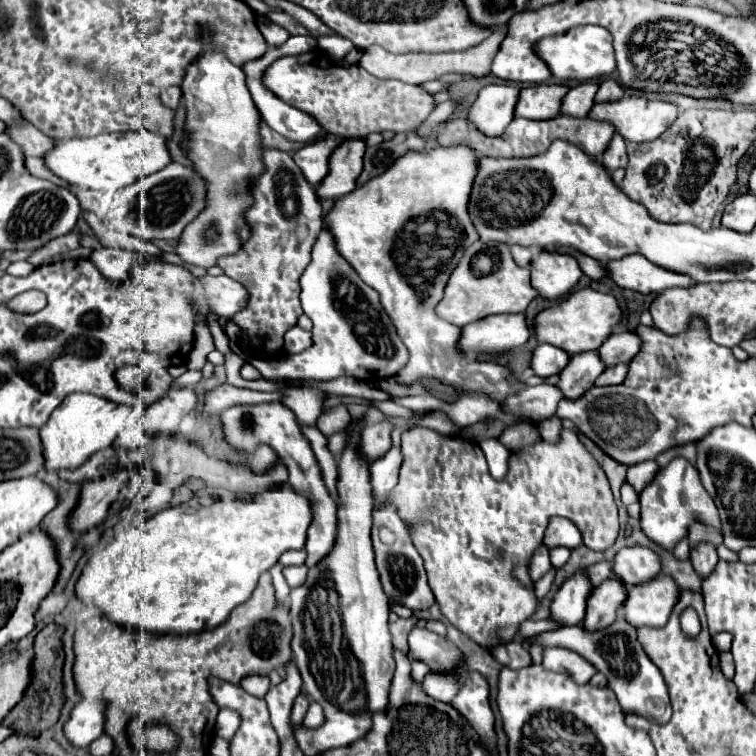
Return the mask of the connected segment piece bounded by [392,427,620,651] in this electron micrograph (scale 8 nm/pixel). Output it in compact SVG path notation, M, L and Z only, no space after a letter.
M416 427L402 433L402 455L404 463L392 501L398 501L402 519L412 525L412 539L424 559L428 585L442 615L486 651L514 641L520 623L536 611L538 603L534 583L528 577L528 561L534 549L542 545L552 515L570 519L580 529L582 543L594 551L606 551L618 537L618 511L608 479L572 429L564 427L556 445L540 441L511 451L508 472L502 481L490 477L484 453L476 443L462 437L444 437L432 429Z

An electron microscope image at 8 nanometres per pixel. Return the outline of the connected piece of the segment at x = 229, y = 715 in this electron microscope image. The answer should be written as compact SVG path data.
M220 709L216 727L218 727L218 735L230 741L234 737L236 729L240 727L240 715L234 709Z

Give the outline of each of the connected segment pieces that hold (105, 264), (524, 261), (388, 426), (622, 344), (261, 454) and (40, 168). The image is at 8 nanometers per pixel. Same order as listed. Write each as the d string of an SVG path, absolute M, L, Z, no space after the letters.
M102 247L90 255L90 259L96 263L98 271L112 281L126 281L130 275L133 262L140 262L140 258L153 258L148 254L124 251L124 249L108 249Z
M516 245L516 247L512 247L512 255L514 255L514 261L516 261L520 267L528 267L534 253L532 253L532 249L528 249L528 247Z
M380 421L376 425L366 425L362 431L362 445L360 451L368 461L376 461L382 457L390 447L390 433L392 433L392 423L390 421Z
M622 331L622 333L614 333L608 337L608 341L604 341L604 345L598 349L602 361L610 367L610 365L618 365L618 363L630 363L632 357L636 357L636 353L640 351L642 341L636 335L636 331Z
M260 445L260 449L256 449L256 453L248 457L248 467L254 473L264 473L264 471L268 471L276 463L276 459L278 457L276 457L274 449L270 449L268 445Z
M26 157L26 169L28 169L28 171L34 175L34 177L48 179L48 181L52 181L52 183L56 183L56 185L64 185L64 187L68 187L68 183L66 183L64 179L60 179L60 177L54 177L54 173L52 173L50 169L46 169L46 165L44 165L44 159Z

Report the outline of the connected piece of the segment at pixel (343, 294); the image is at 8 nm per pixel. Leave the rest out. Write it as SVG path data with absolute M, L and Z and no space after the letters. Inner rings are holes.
M326 227L322 229L316 245L312 247L312 261L310 261L308 269L304 271L304 277L300 277L300 285L302 285L302 293L300 293L302 309L314 323L314 327L312 327L314 345L298 355L282 355L282 357L274 357L274 359L250 359L248 363L252 363L264 379L286 385L284 389L280 389L280 393L284 395L282 403L286 407L290 407L292 413L296 413L296 419L300 425L316 425L316 421L322 413L324 401L328 399L328 393L310 385L312 381L332 381L342 375L348 375L348 377L354 377L360 381L394 377L408 363L408 351L406 351L404 343L398 339L398 333L396 333L390 317L382 309L378 293L372 287L364 285L364 281L358 277L358 273L352 269L352 265L348 265L348 261L344 261L344 257L340 257L340 253L336 253L336 241Z

